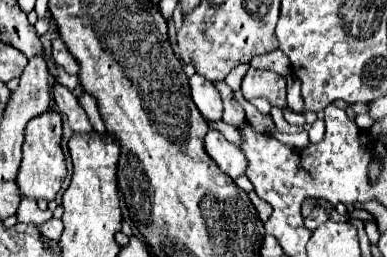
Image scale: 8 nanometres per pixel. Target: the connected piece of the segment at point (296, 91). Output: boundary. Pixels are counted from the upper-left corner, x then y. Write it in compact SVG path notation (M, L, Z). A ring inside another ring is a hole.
M295 74L287 76L287 102L289 102L289 108L293 108L295 112L299 114L305 112L303 98L301 98L301 80Z

